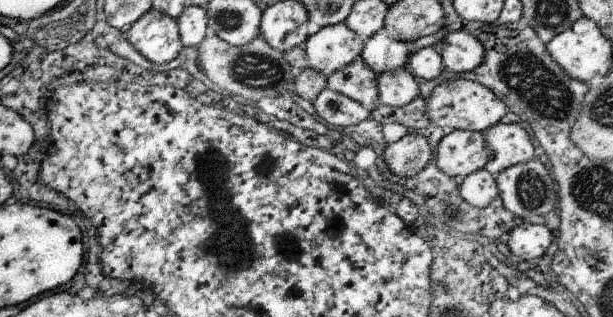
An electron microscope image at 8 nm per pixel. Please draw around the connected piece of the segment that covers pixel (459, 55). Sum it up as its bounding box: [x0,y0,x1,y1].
[436,30,485,72]

